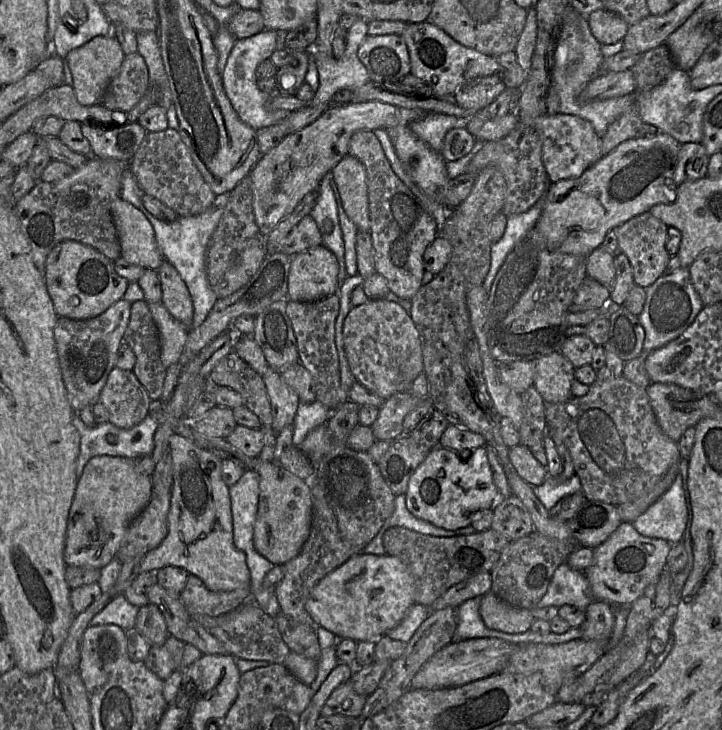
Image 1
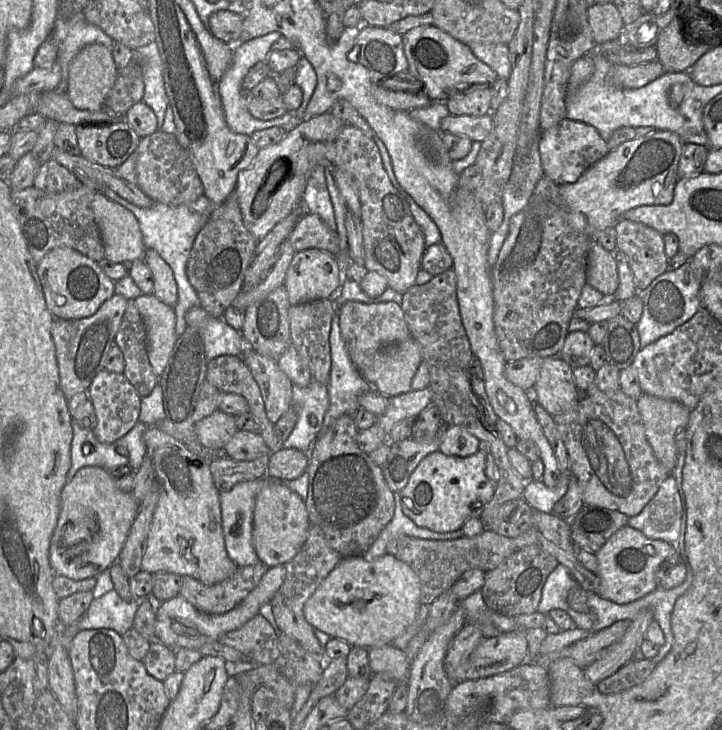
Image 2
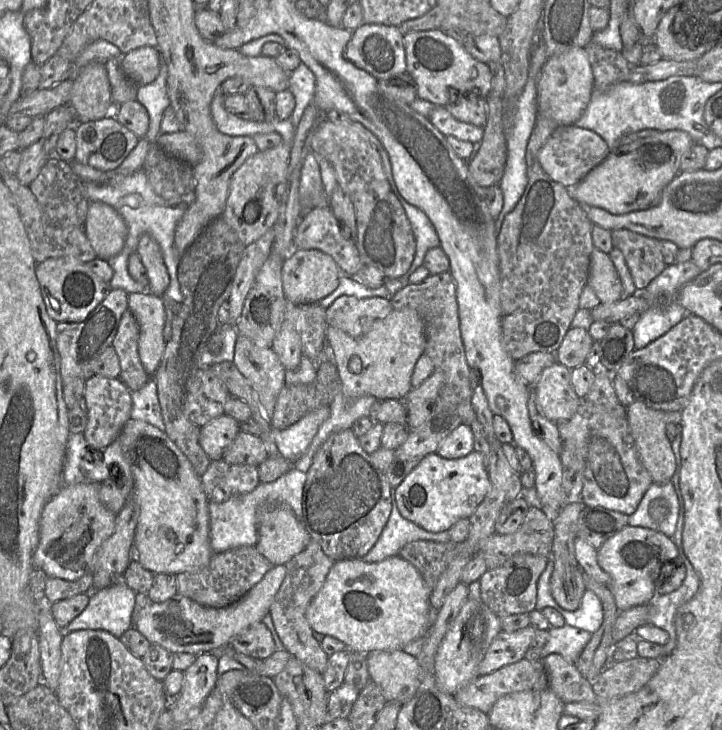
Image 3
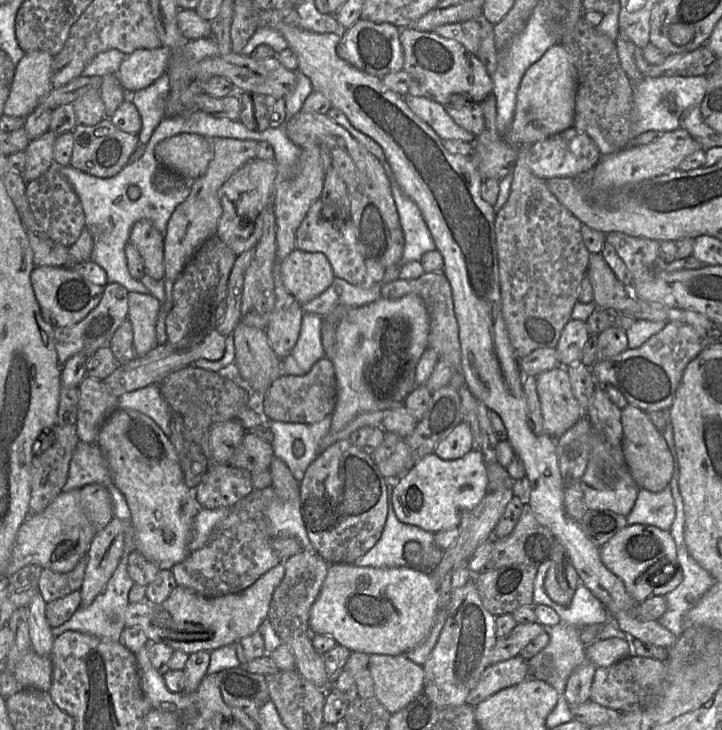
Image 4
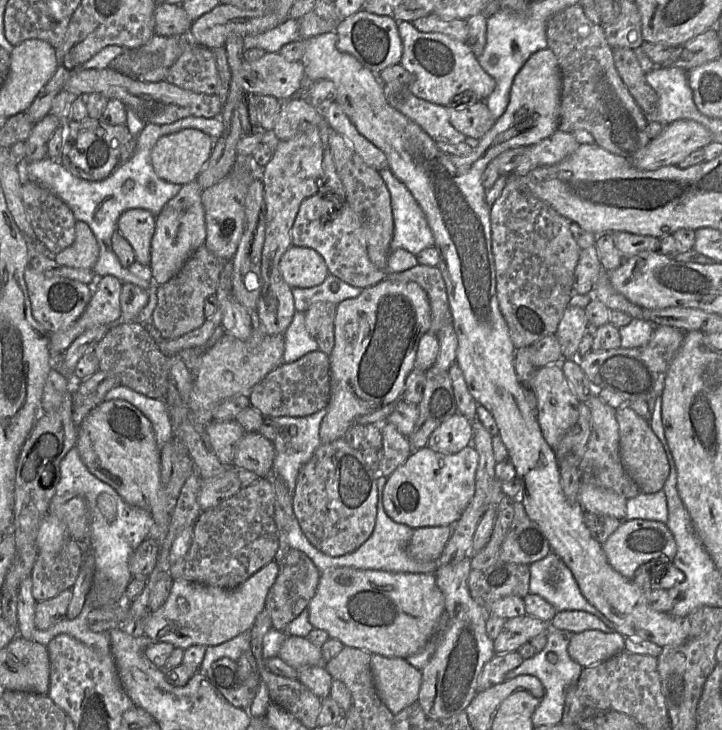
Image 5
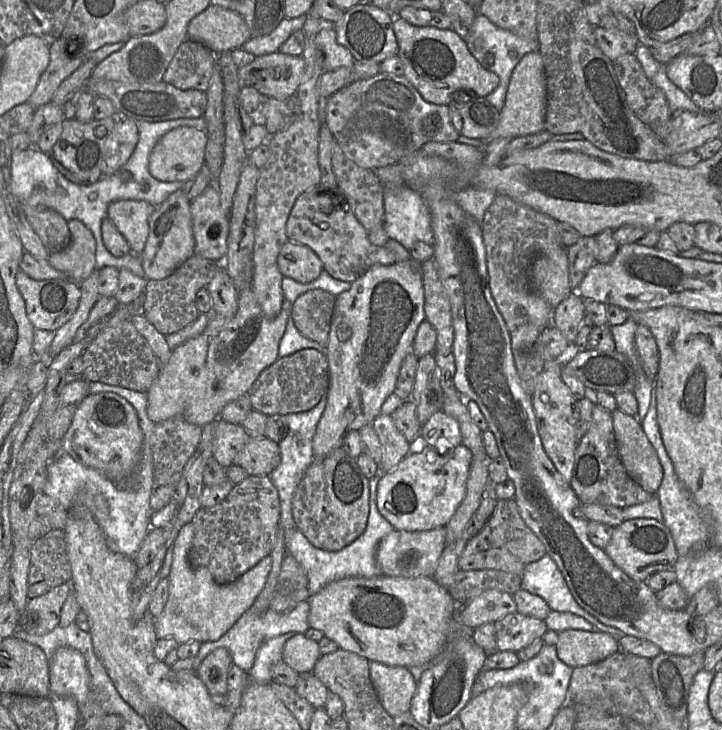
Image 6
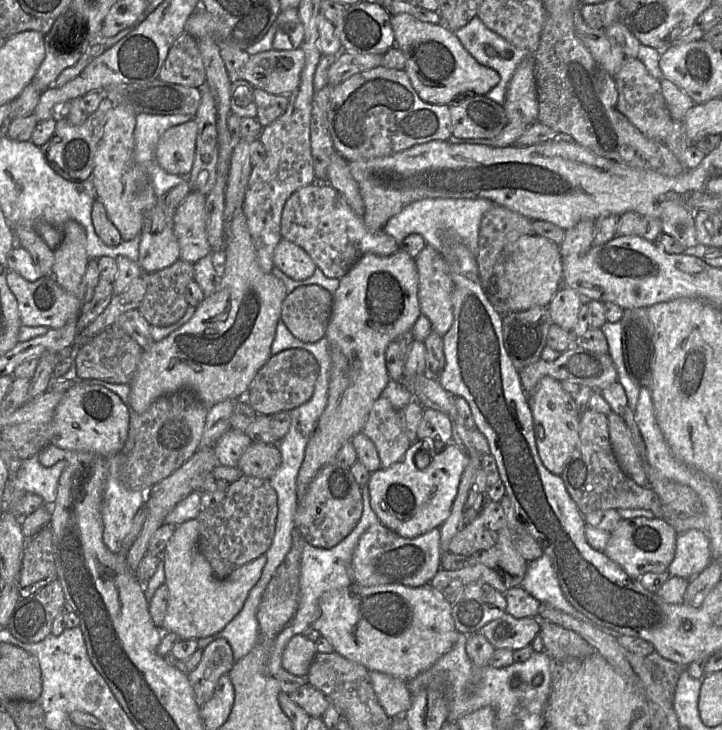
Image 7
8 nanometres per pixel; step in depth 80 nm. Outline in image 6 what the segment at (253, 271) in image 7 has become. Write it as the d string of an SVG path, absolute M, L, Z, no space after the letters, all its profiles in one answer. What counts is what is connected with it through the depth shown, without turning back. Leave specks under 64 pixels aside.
M252 288L238 291L238 310L232 317L210 314L203 332L172 349L169 360L162 366L158 376L146 392L147 416L158 423L181 418L201 428L216 420L221 409L239 397L246 395L260 373L278 358L279 343L290 318L292 304L284 299L281 312L273 319L264 316Z

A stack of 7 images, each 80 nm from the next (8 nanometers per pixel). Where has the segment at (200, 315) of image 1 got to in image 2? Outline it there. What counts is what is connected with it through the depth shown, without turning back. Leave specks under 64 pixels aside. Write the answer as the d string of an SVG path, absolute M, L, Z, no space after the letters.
M111 189L97 191L99 191L98 193L104 194L108 199L130 210L135 215L146 248L155 250L172 269L178 289L178 301L173 309L176 320L175 331L179 336L185 330L186 313L191 308L198 306L199 303L197 293L187 278L186 264L197 234L207 223L211 215L212 207L209 200L205 196L201 196L190 204L169 206L155 202L149 208L141 208L130 203Z

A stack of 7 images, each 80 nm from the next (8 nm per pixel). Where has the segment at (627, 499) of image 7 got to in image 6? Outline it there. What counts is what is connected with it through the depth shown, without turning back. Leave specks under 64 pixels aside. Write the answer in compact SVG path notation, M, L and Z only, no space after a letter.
M594 403L592 418L585 435L578 441L569 486L581 505L601 504L620 508L648 501L654 494L646 492L626 472L619 458L613 429L612 412Z

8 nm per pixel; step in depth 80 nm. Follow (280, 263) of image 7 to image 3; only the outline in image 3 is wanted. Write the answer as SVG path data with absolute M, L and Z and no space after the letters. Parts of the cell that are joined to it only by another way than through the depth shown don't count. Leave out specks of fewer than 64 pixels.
M293 248L284 258L281 267L281 280L284 296L291 305L318 303L338 286L340 269L334 260L319 250Z

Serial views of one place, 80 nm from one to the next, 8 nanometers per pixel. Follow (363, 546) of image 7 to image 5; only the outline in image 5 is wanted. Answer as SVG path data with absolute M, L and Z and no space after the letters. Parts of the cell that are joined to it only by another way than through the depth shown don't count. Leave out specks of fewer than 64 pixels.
M452 525L414 529L407 554L419 561L438 561L451 534Z

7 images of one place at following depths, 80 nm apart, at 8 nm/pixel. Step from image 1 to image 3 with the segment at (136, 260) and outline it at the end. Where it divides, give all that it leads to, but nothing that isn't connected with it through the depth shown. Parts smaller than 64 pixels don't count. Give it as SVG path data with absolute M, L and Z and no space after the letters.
M93 201L88 205L85 233L98 258L107 261L123 249L128 227L112 206Z

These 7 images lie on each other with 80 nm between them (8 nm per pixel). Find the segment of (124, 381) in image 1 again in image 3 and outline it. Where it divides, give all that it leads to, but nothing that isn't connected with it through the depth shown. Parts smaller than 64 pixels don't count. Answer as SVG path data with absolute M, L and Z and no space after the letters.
M93 375L85 381L83 399L87 406L88 420L83 435L89 447L103 449L118 438L126 422L131 419L131 394L132 391L120 377Z

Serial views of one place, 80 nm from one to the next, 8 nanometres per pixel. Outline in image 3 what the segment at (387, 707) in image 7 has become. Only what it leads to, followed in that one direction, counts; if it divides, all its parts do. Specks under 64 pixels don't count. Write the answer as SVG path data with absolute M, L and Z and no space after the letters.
M403 650L372 651L367 654L370 679L382 690L387 702L397 701L402 705L416 694L420 685L421 670L416 657Z

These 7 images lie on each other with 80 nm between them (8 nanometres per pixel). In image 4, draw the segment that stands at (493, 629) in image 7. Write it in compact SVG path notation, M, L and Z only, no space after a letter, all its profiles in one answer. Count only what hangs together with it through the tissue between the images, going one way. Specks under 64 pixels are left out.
M540 622L518 623L511 632L497 639L490 654L490 665L520 655L527 644L546 629L548 628L545 628Z

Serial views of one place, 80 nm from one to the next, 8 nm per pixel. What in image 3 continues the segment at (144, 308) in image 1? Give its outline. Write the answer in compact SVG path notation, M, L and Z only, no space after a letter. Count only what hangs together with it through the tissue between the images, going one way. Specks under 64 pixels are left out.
M126 309L111 346L119 357L119 377L131 391L140 390L151 379L140 360L138 340L139 324L133 313Z

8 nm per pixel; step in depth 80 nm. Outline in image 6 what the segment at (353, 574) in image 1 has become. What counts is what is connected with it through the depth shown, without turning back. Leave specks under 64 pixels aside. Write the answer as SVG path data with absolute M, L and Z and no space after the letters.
M378 575L374 577L348 577L333 581L321 589L308 600L310 611L308 623L310 628L320 630L324 636L331 639L339 649L356 653L367 658L370 662L376 661L389 666L404 666L406 668L419 666L434 660L446 647L451 636L451 620L456 613L456 603L447 591L434 577L403 578Z

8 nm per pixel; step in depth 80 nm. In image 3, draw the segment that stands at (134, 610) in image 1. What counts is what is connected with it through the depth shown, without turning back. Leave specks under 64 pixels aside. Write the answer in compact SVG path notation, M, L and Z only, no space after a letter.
M124 573L122 579L115 581L109 587L94 592L90 595L90 601L87 607L65 628L60 629L63 637L71 632L78 630L104 630L117 638L121 636L133 626L132 611L135 605L136 593L128 587L124 581Z

